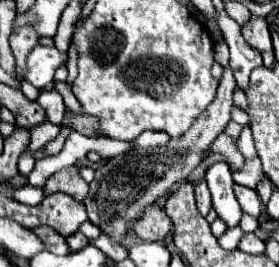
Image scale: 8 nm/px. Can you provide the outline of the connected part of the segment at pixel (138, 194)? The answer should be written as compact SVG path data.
M225 67L223 77L219 81L217 97L213 103L197 117L197 123L193 125L193 131L185 133L181 139L171 139L165 147L155 149L131 149L127 153L121 153L117 157L111 157L105 165L97 167L95 179L91 181L89 199L85 199L85 209L89 215L89 221L97 225L103 233L107 233L115 243L121 243L127 231L129 219L137 219L141 211L159 199L165 191L173 189L177 181L185 181L185 177L201 163L203 151L209 149L213 139L225 129L225 125L231 119L231 107L233 107L233 89L235 89L235 77L231 67Z

